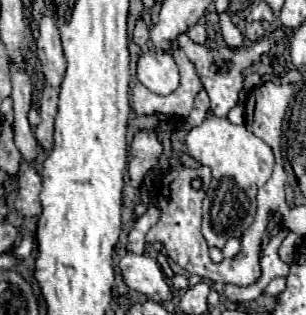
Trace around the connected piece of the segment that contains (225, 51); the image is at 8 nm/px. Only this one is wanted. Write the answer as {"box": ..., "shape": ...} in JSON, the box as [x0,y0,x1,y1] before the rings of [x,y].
{"box":[177,34,263,116],"shape":[[[181,34],[177,38],[179,46],[185,50],[187,58],[193,62],[193,66],[197,68],[197,74],[203,82],[203,88],[207,90],[209,98],[211,98],[211,112],[217,116],[227,116],[227,112],[237,104],[239,100],[239,92],[243,90],[243,80],[245,80],[245,70],[249,70],[255,62],[259,62],[263,48],[261,44],[255,46],[239,46],[239,48],[231,48],[231,46],[221,46],[221,48],[207,48],[201,44],[191,42],[185,34]]]}

